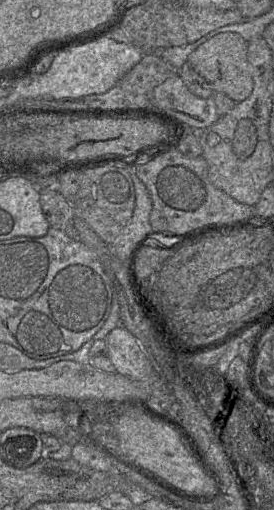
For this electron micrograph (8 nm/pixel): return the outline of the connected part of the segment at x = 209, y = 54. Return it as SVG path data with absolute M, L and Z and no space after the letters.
M237 32L215 35L198 46L188 56L187 61L214 91L224 93L234 102L245 100L253 90L253 78L248 62L248 42Z

